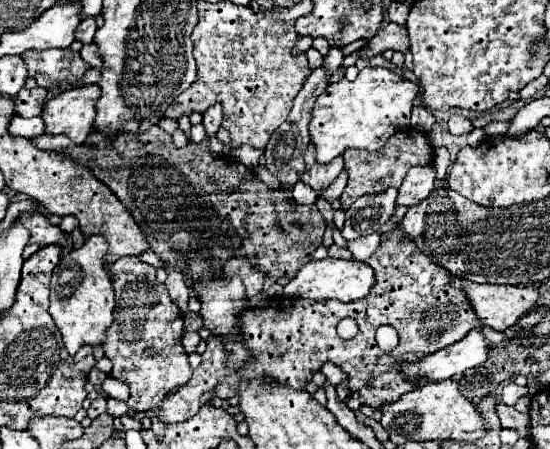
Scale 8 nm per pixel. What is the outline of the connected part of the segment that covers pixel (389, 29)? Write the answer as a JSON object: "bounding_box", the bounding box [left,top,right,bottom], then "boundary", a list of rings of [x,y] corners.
{"bounding_box":[361,22,409,58],"boundary":[[[389,22],[383,30],[379,30],[367,46],[361,48],[361,58],[369,58],[369,54],[379,54],[385,50],[409,50],[409,36],[405,34],[405,26],[399,26],[395,22]]]}

